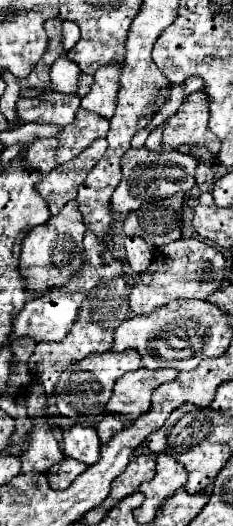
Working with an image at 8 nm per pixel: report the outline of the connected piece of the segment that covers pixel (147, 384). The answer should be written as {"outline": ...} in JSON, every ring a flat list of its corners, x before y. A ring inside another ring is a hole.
{"outline":[[134,370,116,380,114,394,106,404,110,414,120,414,124,420,136,420,150,408,150,394,156,386,178,376,176,370]]}

